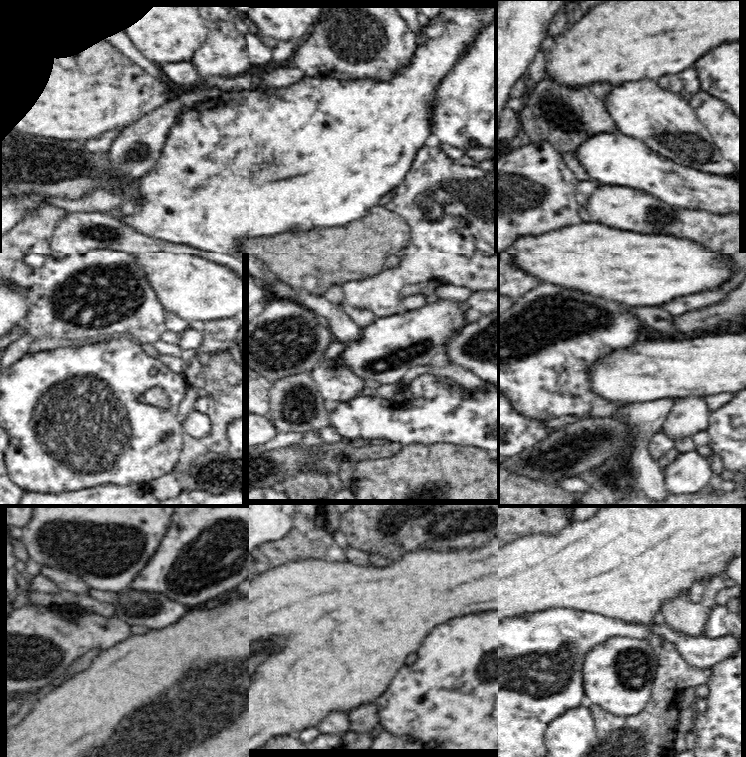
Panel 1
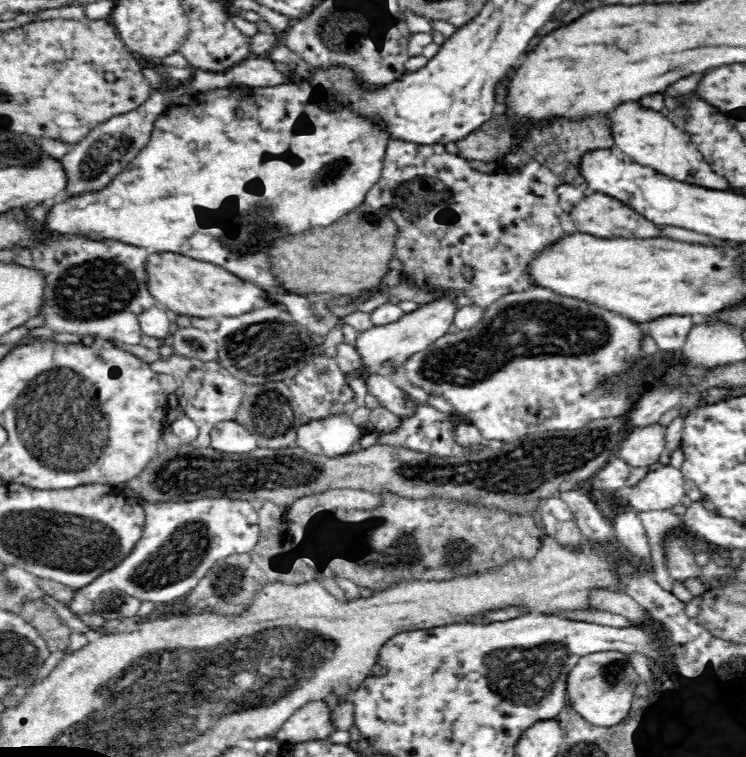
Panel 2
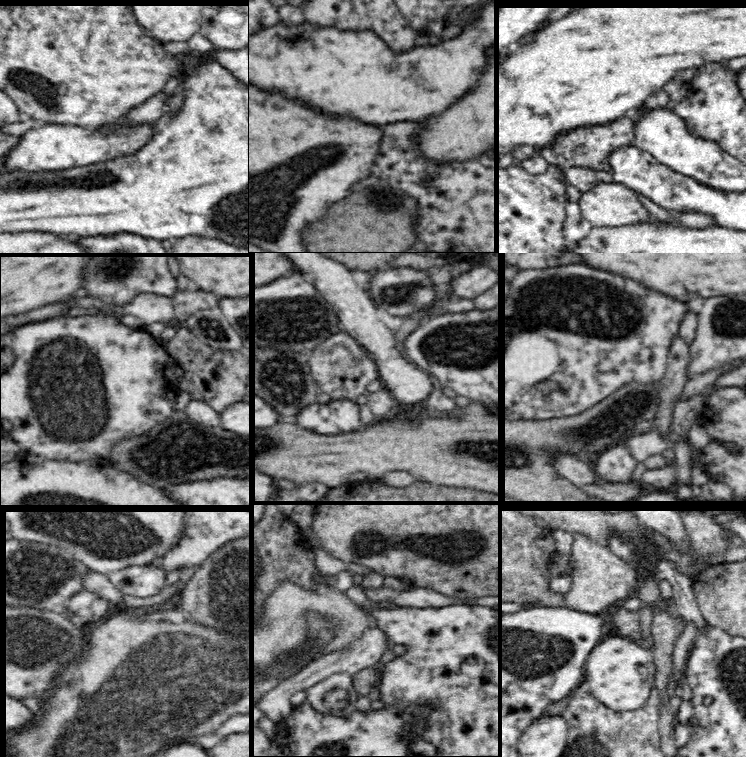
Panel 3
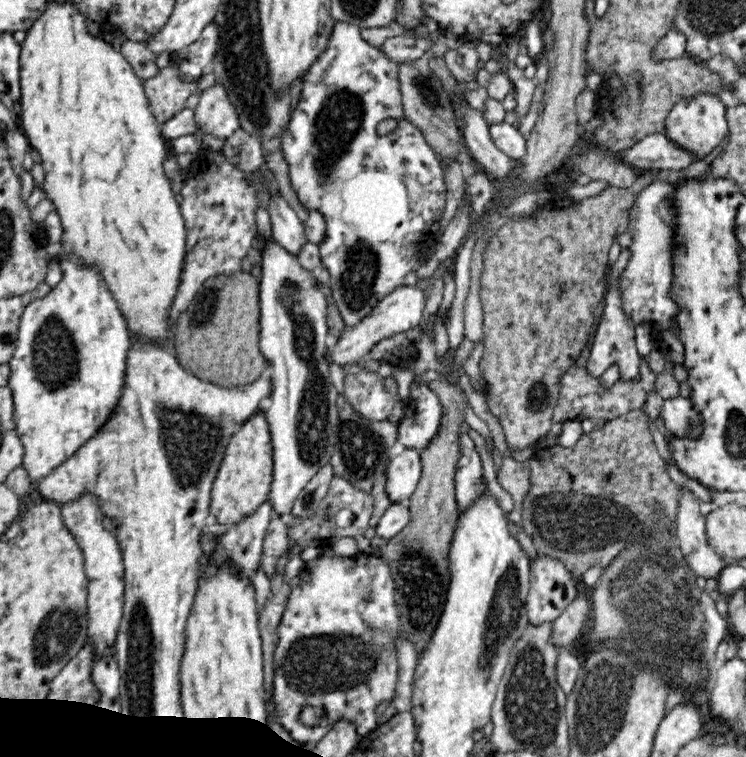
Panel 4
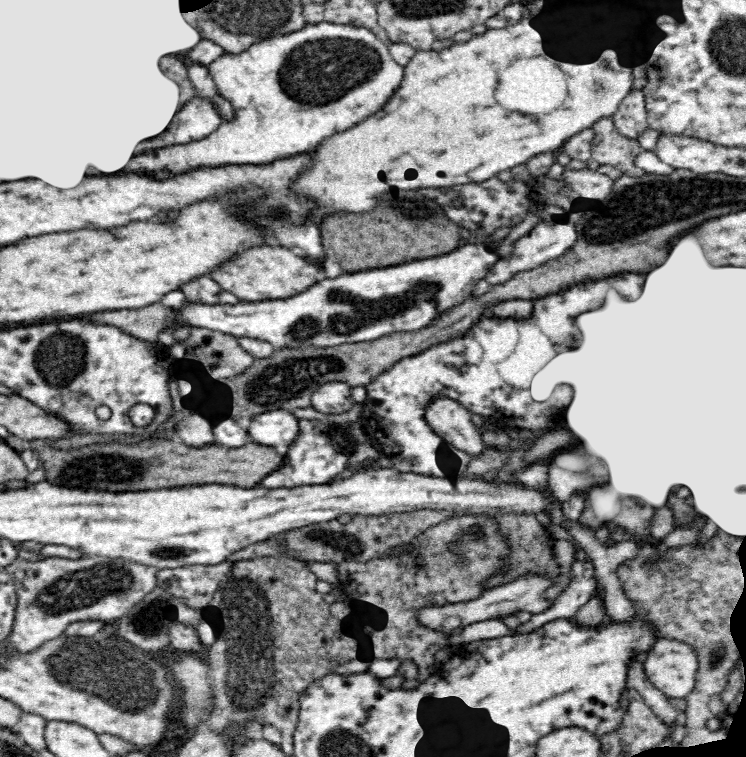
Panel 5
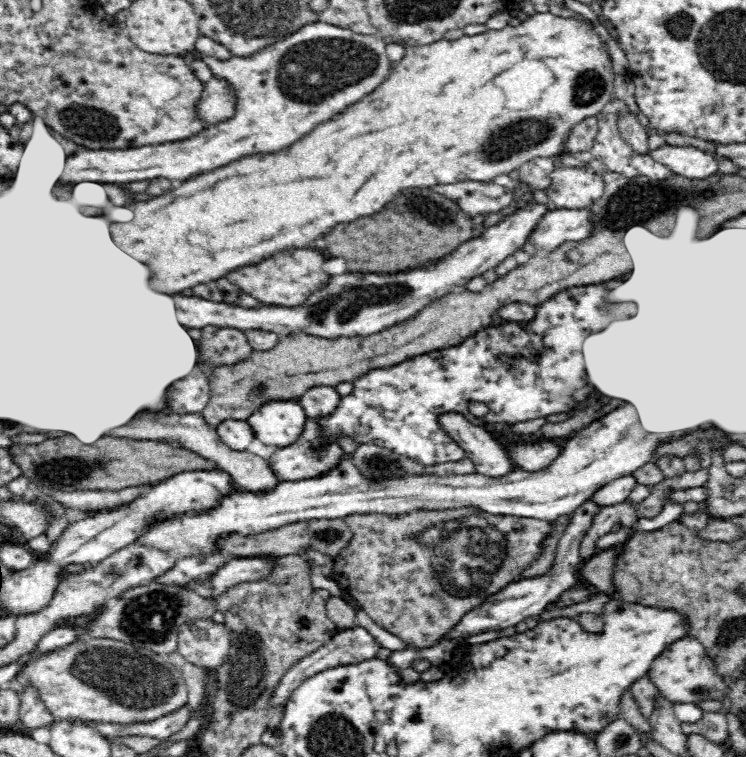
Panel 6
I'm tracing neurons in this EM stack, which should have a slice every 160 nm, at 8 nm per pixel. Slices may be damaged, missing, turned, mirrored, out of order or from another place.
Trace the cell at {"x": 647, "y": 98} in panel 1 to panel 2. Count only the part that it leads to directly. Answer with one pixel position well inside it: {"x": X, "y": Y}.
{"x": 652, "y": 140}

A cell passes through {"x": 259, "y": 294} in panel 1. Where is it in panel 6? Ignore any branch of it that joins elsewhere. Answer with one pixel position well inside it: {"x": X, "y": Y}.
{"x": 286, "y": 279}

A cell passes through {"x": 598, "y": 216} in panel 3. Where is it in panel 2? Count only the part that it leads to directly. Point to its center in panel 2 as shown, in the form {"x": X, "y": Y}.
{"x": 599, "y": 216}

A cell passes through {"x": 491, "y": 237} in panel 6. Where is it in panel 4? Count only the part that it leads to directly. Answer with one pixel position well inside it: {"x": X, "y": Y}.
{"x": 303, "y": 414}

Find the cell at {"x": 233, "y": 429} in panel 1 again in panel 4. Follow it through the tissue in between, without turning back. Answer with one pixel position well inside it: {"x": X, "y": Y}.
{"x": 403, "y": 476}

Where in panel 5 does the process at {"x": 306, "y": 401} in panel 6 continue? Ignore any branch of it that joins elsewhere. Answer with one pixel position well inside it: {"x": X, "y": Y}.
{"x": 335, "y": 397}

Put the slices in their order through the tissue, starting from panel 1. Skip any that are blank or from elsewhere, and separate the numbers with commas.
1, 2, 3, 4, 5, 6

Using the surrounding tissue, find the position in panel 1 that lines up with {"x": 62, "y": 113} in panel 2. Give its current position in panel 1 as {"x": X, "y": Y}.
{"x": 80, "y": 119}

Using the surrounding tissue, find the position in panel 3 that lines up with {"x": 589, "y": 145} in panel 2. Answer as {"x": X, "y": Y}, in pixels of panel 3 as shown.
{"x": 606, "y": 138}

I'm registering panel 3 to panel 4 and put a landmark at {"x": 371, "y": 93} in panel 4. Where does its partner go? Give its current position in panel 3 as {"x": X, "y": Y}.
{"x": 636, "y": 339}

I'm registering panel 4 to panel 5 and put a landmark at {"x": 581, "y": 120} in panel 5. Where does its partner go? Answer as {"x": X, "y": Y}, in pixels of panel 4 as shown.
{"x": 143, "y": 118}

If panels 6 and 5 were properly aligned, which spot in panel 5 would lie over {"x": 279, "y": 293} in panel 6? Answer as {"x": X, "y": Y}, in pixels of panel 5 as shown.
{"x": 279, "y": 293}

